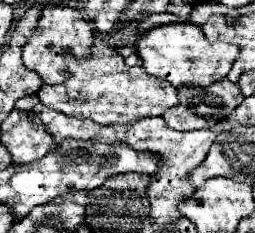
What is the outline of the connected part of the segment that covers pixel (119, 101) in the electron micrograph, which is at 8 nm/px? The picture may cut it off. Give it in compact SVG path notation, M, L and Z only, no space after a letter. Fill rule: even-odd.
M103 40L95 42L91 58L87 60L75 60L71 54L63 54L63 58L71 70L69 80L59 86L41 86L37 98L41 104L55 108L67 116L89 118L101 126L131 124L139 118L163 116L167 108L179 102L175 88L171 88L167 80L155 80L155 76L147 76L141 66L117 72L117 52Z

